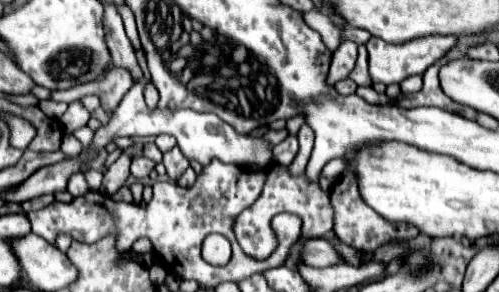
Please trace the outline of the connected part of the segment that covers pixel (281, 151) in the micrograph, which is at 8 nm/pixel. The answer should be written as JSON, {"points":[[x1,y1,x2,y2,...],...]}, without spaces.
{"points":[[287,136,281,144,277,144,277,146,273,148,273,158,275,158,277,162,281,162,283,166,289,166,289,164,293,162,297,150,299,150,297,136]]}

